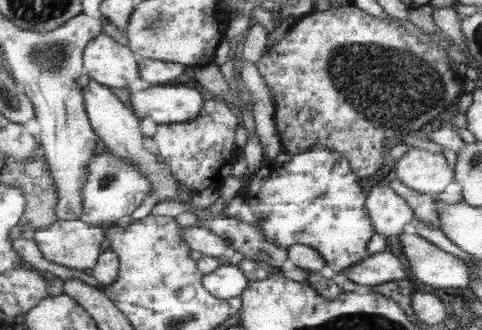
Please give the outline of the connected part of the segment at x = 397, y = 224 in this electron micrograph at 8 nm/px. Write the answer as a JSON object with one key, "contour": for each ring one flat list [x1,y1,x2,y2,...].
{"contour":[[379,184,371,188,366,208,377,233,392,240,402,235,405,226,416,218,407,199,391,188,391,185]]}

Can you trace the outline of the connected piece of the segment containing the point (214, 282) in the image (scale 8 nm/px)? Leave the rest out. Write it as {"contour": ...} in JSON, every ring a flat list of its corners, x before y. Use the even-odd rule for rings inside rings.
{"contour":[[224,263,211,274,203,276,203,285,220,299,229,300,240,297,250,284,250,278,237,264]]}

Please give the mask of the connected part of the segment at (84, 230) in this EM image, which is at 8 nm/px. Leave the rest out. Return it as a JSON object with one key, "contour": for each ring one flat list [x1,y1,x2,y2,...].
{"contour":[[59,220,52,226,37,229,34,233,34,239,39,243,39,249,47,260,84,272,90,272,99,262,103,250,101,244,105,238,107,234,104,228,95,227,81,220]]}

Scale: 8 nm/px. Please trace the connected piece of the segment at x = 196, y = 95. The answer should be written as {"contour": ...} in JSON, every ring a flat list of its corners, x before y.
{"contour":[[150,85,130,92,131,109,142,120,150,118,157,125,177,124,199,116,205,104,197,88,183,85]]}

